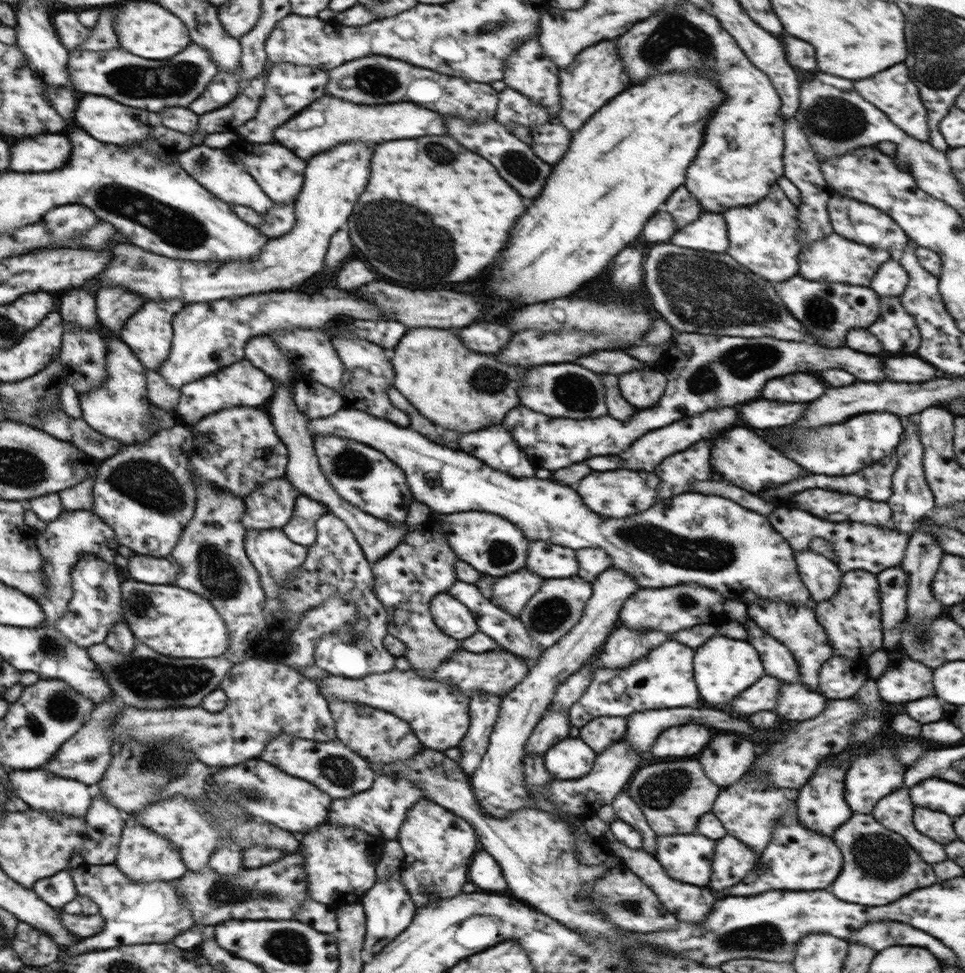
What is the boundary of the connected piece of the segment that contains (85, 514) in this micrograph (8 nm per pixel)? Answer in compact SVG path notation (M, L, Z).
M70 510L65 511L56 520L47 523L46 528L40 531L36 536L36 546L42 553L44 566L42 571L48 581L48 596L38 598L38 605L42 606L44 611L44 626L53 626L69 608L70 600L73 600L74 588L72 583L72 574L78 561L84 553L98 555L109 563L114 563L118 554L118 543L114 529L96 515L94 511L89 510Z

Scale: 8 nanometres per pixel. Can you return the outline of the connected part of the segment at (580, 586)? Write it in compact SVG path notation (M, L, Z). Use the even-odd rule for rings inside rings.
M578 575L568 578L543 579L540 590L528 600L519 619L528 630L530 637L547 649L574 629L583 615L584 607L592 592L592 583Z

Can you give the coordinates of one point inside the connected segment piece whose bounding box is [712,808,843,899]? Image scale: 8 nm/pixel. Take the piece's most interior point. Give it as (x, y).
(796, 859)

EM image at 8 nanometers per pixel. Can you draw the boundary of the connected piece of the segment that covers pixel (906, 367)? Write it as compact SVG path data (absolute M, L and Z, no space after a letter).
M902 356L902 358L888 358L884 362L884 372L894 382L926 382L946 376L944 372L936 370L932 364L924 362L916 356Z

